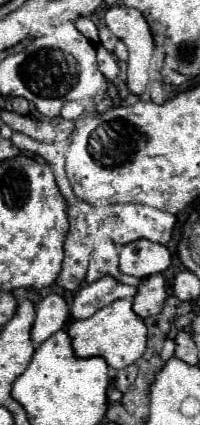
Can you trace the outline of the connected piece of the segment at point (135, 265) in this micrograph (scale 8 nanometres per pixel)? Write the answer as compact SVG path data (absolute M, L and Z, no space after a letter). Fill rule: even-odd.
M138 239L134 243L118 247L120 269L134 277L148 277L162 273L170 267L170 251L164 245L152 243L148 239Z

